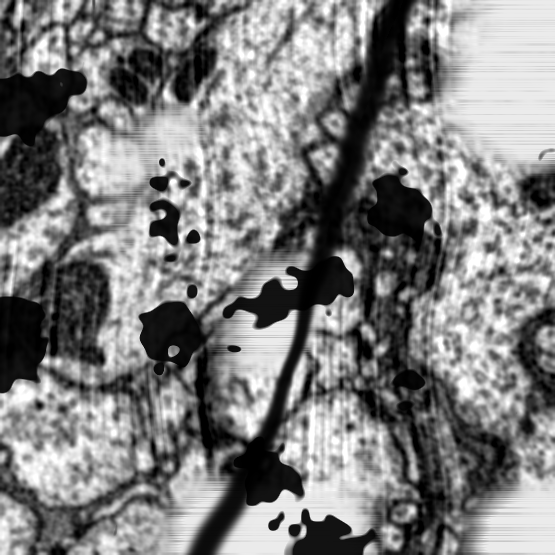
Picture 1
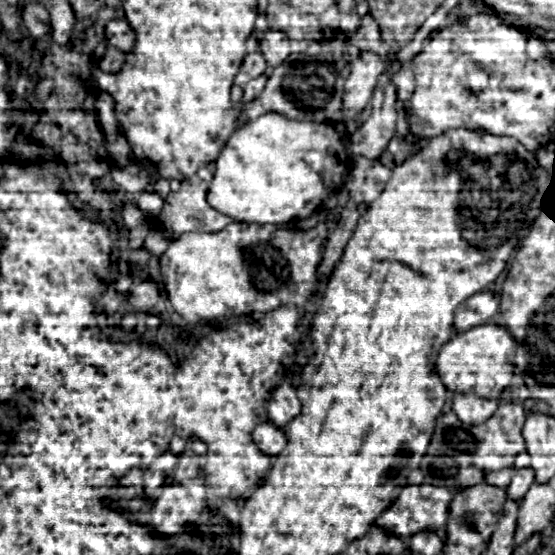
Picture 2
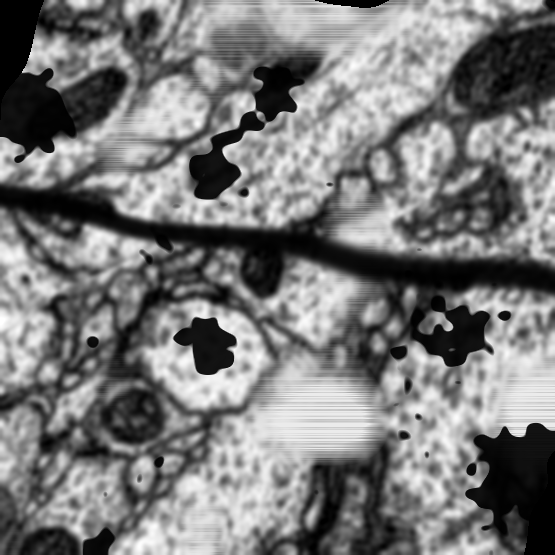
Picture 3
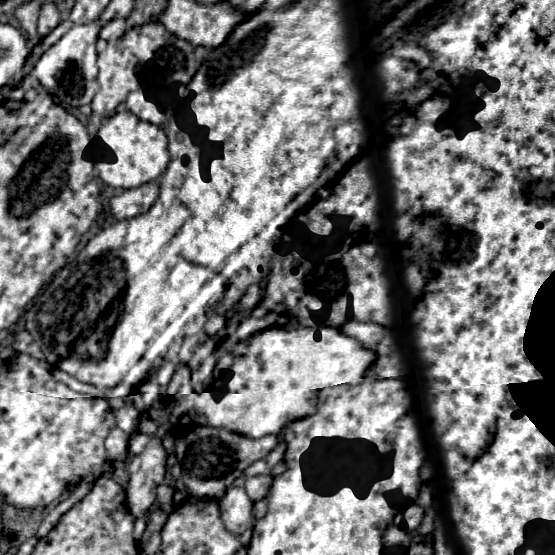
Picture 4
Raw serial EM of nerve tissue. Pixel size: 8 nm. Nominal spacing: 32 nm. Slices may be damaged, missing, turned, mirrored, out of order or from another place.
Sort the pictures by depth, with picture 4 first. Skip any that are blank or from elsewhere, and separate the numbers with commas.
4, 3, 1, 2

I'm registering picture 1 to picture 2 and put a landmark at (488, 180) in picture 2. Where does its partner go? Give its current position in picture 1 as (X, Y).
(66, 328)

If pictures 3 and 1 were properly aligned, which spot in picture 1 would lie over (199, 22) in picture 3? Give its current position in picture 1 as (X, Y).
(91, 68)

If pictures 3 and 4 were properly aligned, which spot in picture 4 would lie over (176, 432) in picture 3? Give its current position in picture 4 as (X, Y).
(254, 458)

